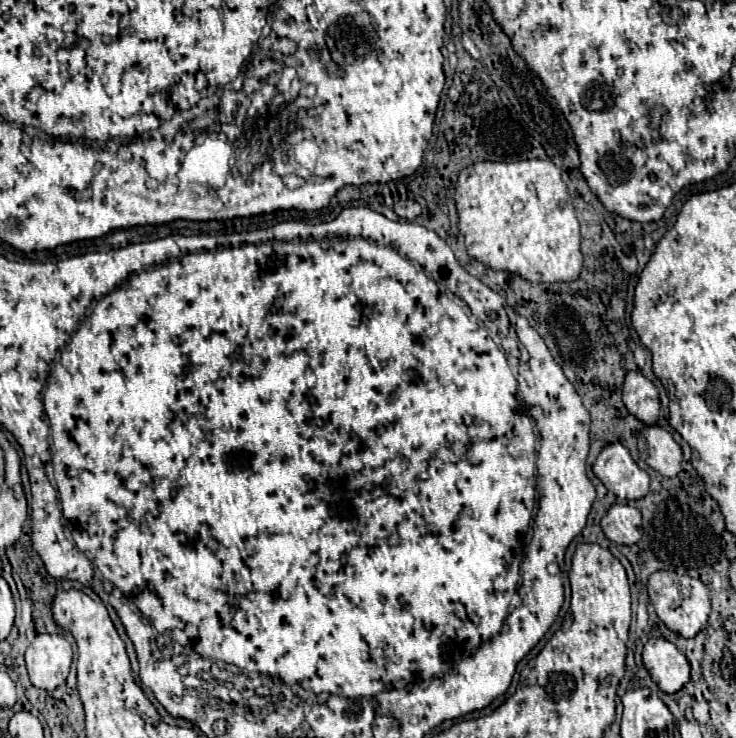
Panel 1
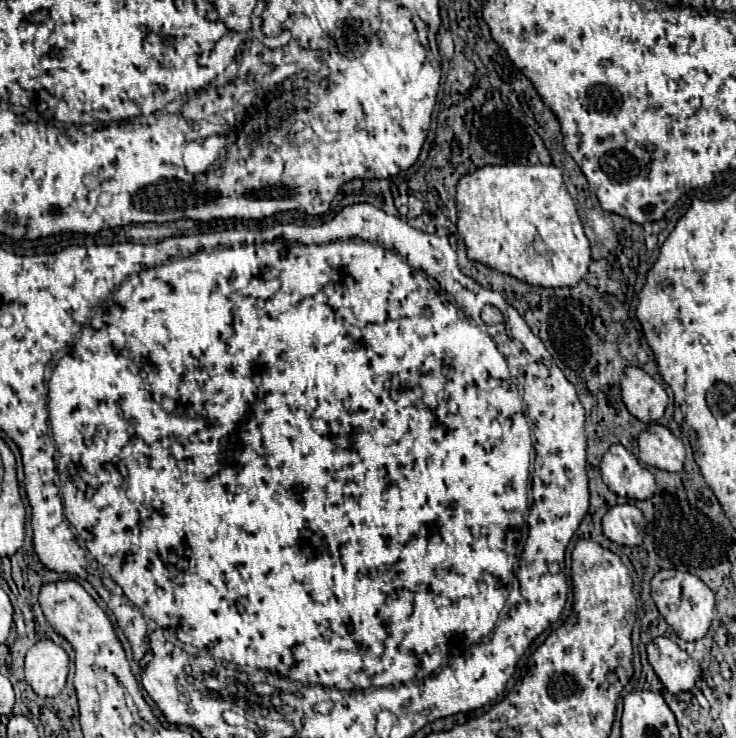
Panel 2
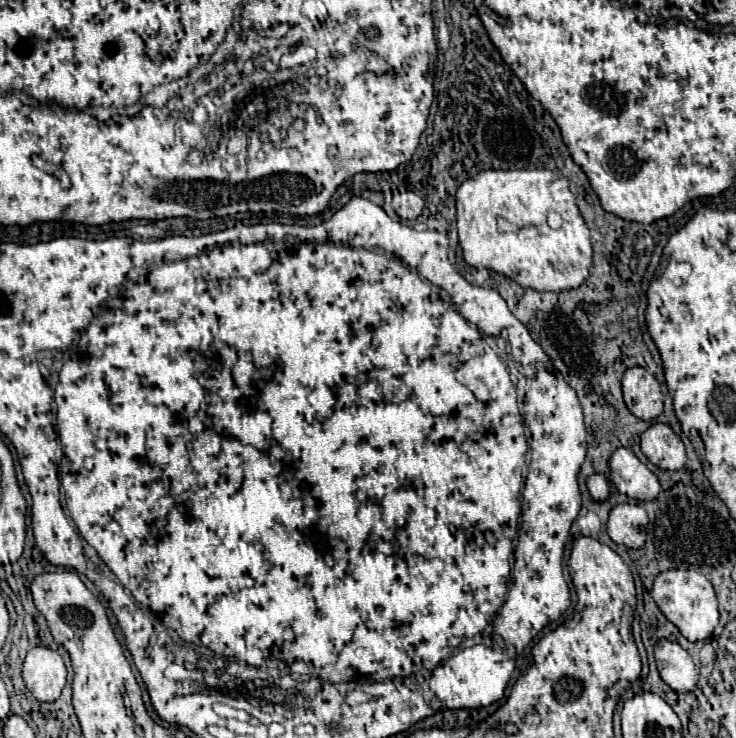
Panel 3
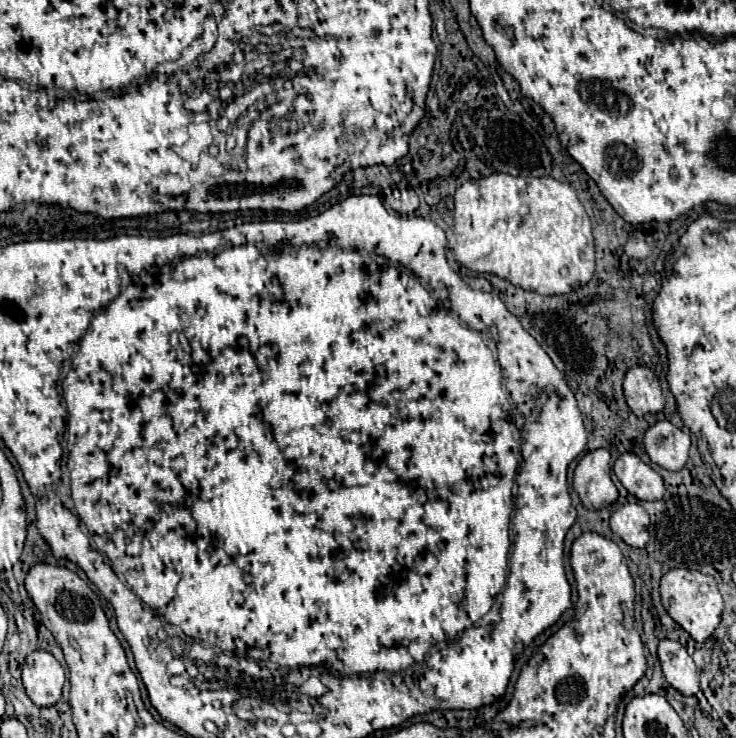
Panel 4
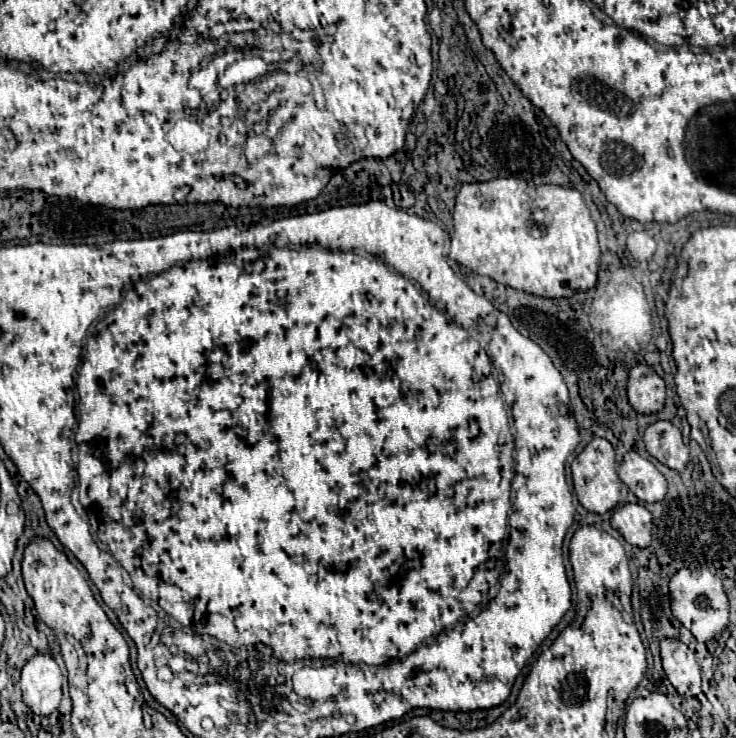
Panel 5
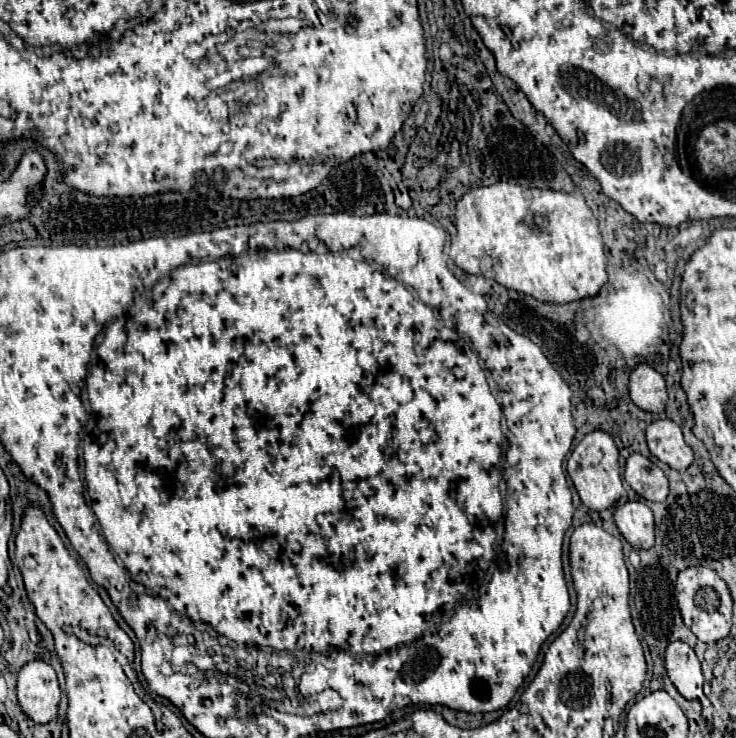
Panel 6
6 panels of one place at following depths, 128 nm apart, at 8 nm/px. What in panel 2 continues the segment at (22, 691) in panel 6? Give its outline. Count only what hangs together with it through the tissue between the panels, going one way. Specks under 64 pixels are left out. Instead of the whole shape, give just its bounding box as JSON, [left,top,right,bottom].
[26,638,68,696]

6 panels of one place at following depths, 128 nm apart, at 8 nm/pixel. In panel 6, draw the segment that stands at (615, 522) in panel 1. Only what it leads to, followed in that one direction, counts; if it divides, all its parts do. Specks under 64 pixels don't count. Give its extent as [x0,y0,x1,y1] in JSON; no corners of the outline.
[614,502,654,548]

